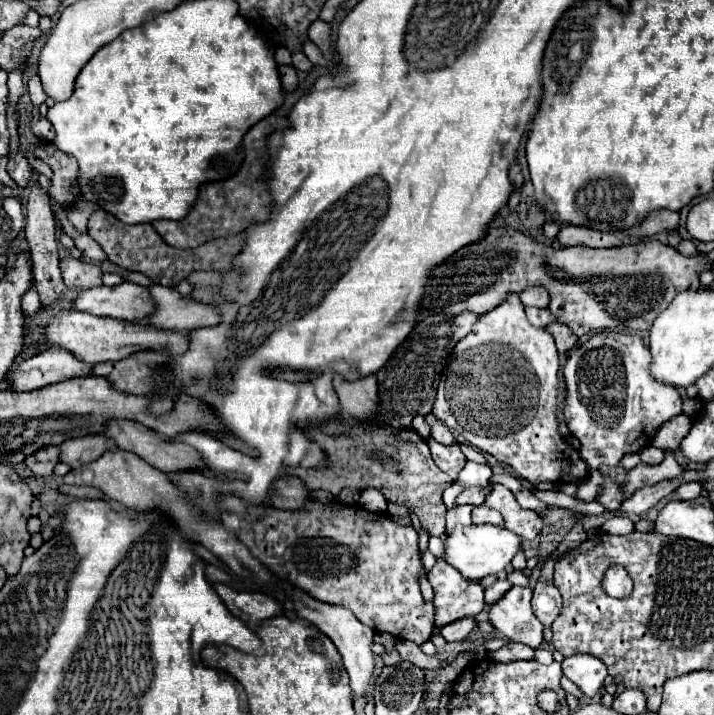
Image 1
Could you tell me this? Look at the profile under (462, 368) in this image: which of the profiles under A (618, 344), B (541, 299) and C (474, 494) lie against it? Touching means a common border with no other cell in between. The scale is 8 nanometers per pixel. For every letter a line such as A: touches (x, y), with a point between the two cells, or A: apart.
A: touches (583, 459)
B: touches (521, 301)
C: apart

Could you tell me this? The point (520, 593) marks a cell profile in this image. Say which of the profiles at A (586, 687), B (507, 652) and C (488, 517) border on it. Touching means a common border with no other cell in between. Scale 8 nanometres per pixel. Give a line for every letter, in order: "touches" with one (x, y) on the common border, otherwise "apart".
A: apart
B: touches (522, 643)
C: apart

